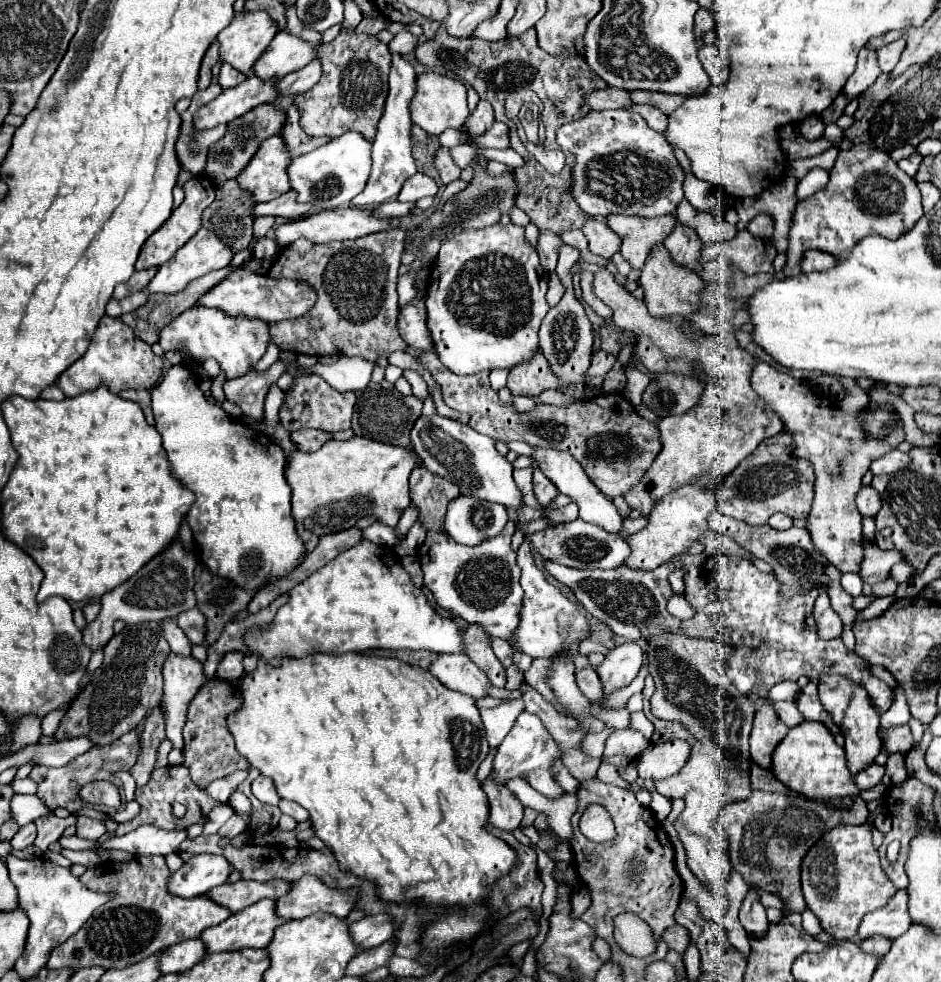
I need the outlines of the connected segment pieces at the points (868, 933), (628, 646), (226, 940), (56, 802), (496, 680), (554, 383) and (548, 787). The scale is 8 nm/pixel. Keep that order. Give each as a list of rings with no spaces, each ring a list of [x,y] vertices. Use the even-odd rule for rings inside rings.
[[[904,889],[896,891],[896,895],[890,897],[890,901],[884,907],[868,913],[862,919],[858,929],[860,939],[872,937],[872,935],[884,935],[884,937],[896,939],[902,933],[906,933],[908,927],[912,925],[906,903],[908,903],[908,893]]]
[[[624,643],[614,647],[598,667],[604,693],[610,693],[618,687],[626,687],[639,674],[640,667],[642,667],[642,649],[638,643]]]
[[[262,899],[234,915],[230,915],[224,923],[216,925],[216,927],[208,927],[202,931],[200,939],[206,945],[208,953],[220,953],[220,951],[238,951],[244,947],[268,947],[272,941],[272,933],[276,927],[280,927],[282,923],[288,923],[292,919],[280,917],[276,913],[276,899]]]
[[[130,731],[128,735],[120,737],[118,741],[114,741],[112,745],[106,745],[102,749],[96,749],[92,747],[88,753],[82,753],[80,757],[76,757],[74,761],[66,763],[64,767],[60,769],[50,769],[50,767],[40,767],[36,765],[30,773],[30,779],[38,785],[38,791],[36,795],[44,801],[44,805],[54,811],[56,807],[64,807],[68,809],[70,813],[76,813],[84,803],[78,801],[78,789],[84,785],[84,783],[90,783],[90,781],[100,781],[100,779],[108,779],[108,781],[116,782],[116,775],[118,771],[130,771],[140,755],[140,737],[136,731]],[[50,775],[62,775],[62,777],[54,777],[50,779]]]
[[[470,625],[464,631],[464,641],[466,641],[466,651],[470,659],[486,673],[486,676],[494,687],[504,687],[506,685],[506,669],[494,655],[490,647],[490,635],[480,627],[480,625]]]
[[[540,351],[534,357],[534,361],[510,369],[508,375],[508,389],[514,397],[540,397],[540,393],[546,389],[566,389],[566,387],[568,385],[552,373],[550,363]]]
[[[524,711],[518,715],[518,719],[514,721],[514,727],[508,731],[504,741],[498,745],[498,751],[494,757],[494,767],[492,767],[494,781],[498,785],[504,785],[512,777],[526,777],[538,793],[542,793],[550,799],[556,799],[556,797],[564,795],[564,791],[558,787],[558,783],[552,779],[552,773],[550,773],[550,765],[558,757],[560,757],[558,745],[550,737],[550,733],[544,729],[540,719],[536,715],[530,715]]]

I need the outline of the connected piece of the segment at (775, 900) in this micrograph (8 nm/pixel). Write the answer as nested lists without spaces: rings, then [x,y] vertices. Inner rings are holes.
[[[760,889],[760,895],[762,895],[762,905],[764,907],[776,907],[776,909],[780,909],[782,913],[786,913],[786,903],[778,897],[778,895],[772,895],[772,893],[766,893],[766,891],[762,891]]]

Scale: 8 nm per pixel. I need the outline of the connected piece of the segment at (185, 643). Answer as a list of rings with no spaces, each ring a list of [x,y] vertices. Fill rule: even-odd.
[[[164,619],[160,621],[160,631],[164,635],[164,639],[168,641],[170,649],[178,655],[190,655],[190,641],[186,639],[186,635],[182,633],[182,629],[176,625],[174,619]]]

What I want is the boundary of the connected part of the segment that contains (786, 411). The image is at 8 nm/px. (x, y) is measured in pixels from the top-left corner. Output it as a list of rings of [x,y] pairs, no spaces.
[[[760,359],[754,363],[750,381],[752,389],[776,411],[786,431],[792,435],[796,445],[794,455],[804,457],[814,465],[816,497],[808,517],[808,529],[810,537],[814,537],[814,545],[818,545],[822,555],[842,573],[858,573],[858,565],[862,561],[862,515],[858,513],[854,497],[858,493],[858,487],[862,487],[862,477],[870,469],[870,463],[890,453],[904,441],[906,433],[900,415],[894,411],[892,431],[886,437],[878,439],[862,429],[862,417],[866,415],[866,409],[846,413],[836,405],[832,397],[820,393],[820,387],[808,381],[804,385],[790,373],[776,371],[772,365]]]

